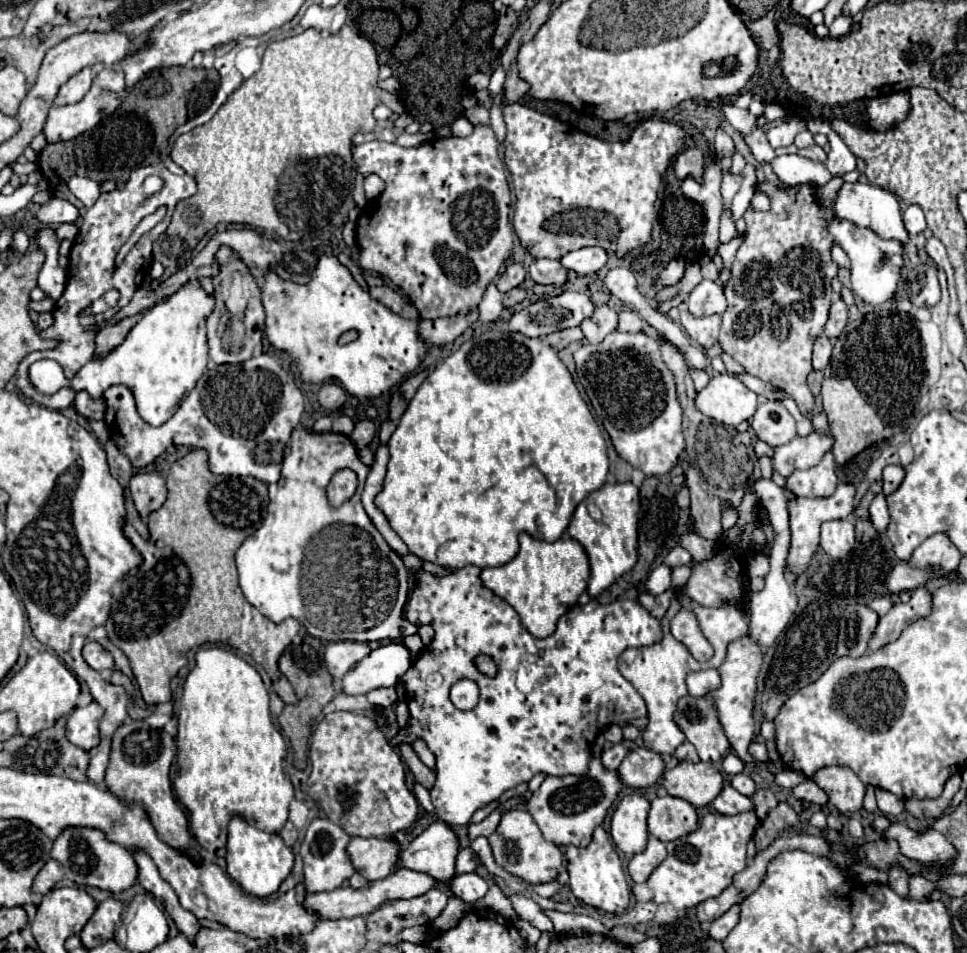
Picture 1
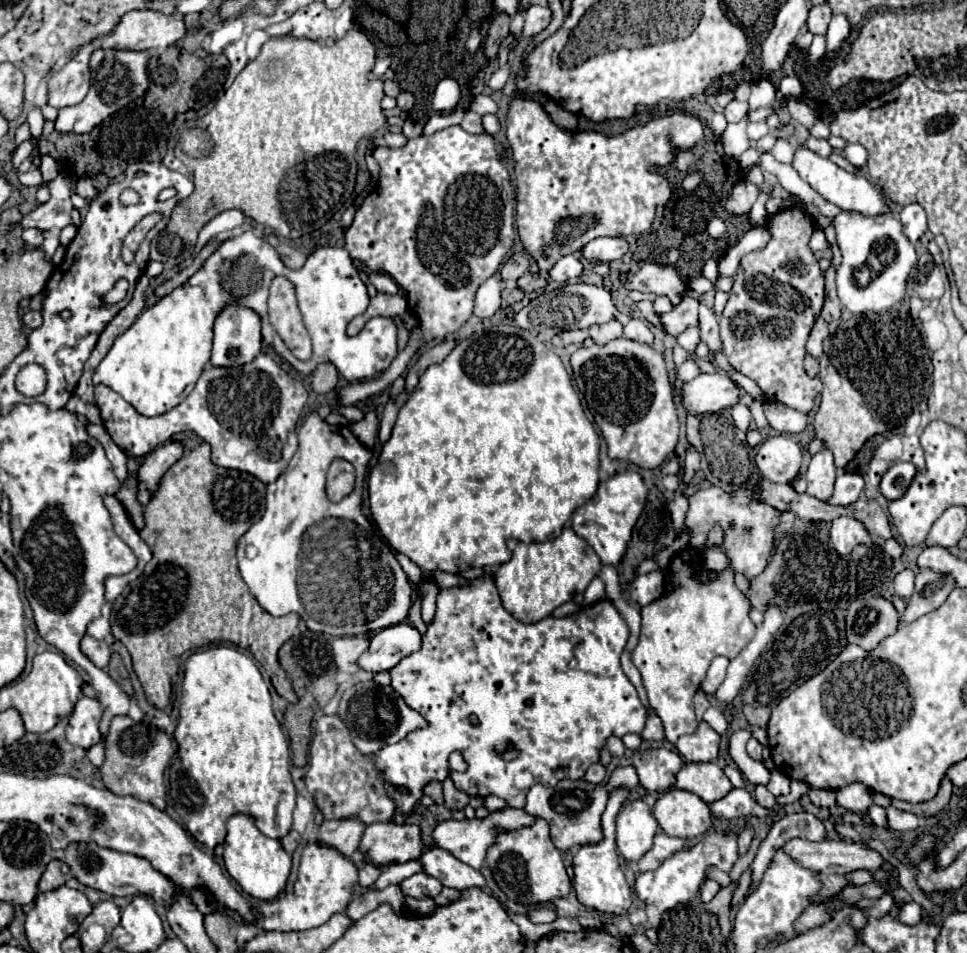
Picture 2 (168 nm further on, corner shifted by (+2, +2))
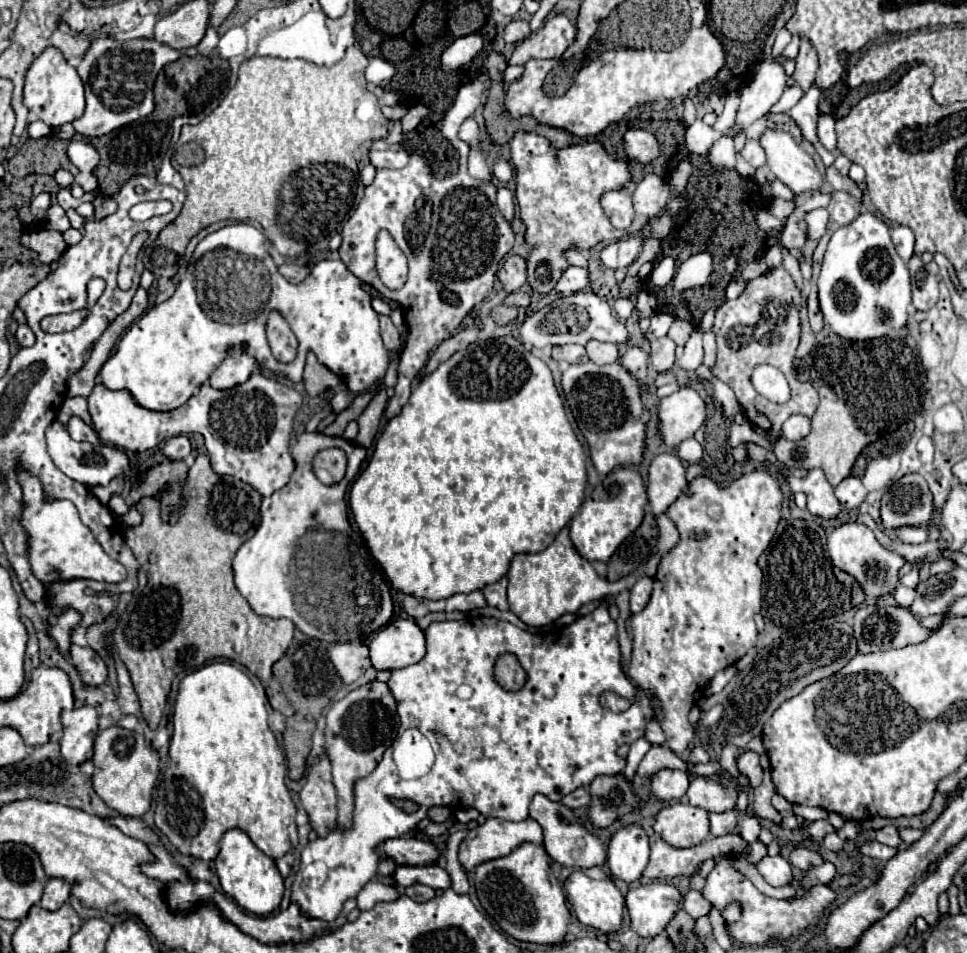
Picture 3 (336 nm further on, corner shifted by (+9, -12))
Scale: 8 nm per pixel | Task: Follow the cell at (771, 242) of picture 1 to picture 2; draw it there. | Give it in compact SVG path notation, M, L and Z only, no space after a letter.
M803 208L779 210L769 218L769 242L763 250L749 252L741 258L741 264L735 274L733 288L729 292L727 306L721 314L721 340L729 364L741 374L749 376L769 400L783 402L785 406L809 414L815 406L815 396L821 394L823 384L819 378L809 378L803 370L805 342L815 320L821 316L825 300L825 280L819 268L815 252L809 248L809 238L815 230L813 218Z

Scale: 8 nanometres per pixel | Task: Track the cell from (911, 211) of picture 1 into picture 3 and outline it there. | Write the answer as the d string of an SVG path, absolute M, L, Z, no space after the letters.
M896 226L896 228L892 228L892 242L894 242L900 258L904 262L908 262L912 258L912 250L914 250L914 232L908 226Z

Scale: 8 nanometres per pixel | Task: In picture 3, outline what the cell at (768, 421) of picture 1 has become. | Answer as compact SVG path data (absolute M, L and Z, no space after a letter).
M792 414L782 426L782 438L802 440L810 432L810 418L802 414Z

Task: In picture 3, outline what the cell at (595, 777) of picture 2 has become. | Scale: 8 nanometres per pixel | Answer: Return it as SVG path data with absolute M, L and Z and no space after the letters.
M578 788L578 790L570 792L570 794L566 794L560 802L562 802L564 806L572 808L572 810L576 810L576 808L584 808L584 806L590 802L590 794L588 794L586 788Z

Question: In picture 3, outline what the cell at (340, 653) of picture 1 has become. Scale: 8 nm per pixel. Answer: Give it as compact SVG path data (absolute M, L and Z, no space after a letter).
M338 642L330 646L330 660L334 662L344 684L352 684L370 668L368 646L362 642Z

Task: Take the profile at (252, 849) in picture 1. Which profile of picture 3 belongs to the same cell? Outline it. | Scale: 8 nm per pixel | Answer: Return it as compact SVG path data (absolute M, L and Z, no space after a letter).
M234 828L222 836L220 854L216 856L214 866L216 866L217 876L220 878L222 890L228 896L232 896L236 900L236 904L242 906L244 910L258 914L258 916L266 916L280 906L282 894L284 894L284 880L282 880L274 860L268 858L262 850L258 850L246 832Z

